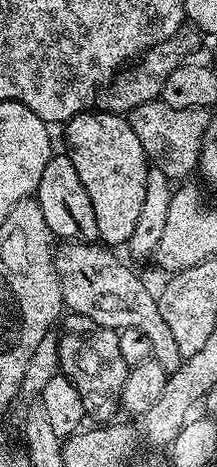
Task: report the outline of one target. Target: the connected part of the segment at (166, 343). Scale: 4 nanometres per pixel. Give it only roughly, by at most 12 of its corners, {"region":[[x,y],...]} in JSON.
{"region":[[62,241],[62,302],[140,329],[167,373],[183,355],[155,292],[106,245]]}

